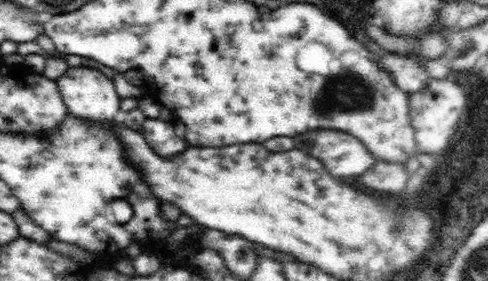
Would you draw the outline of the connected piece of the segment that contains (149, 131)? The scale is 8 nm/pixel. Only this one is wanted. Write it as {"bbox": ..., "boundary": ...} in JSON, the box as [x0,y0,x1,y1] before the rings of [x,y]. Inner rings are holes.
{"bbox":[141,118,188,158],"boundary":[[[149,118],[141,125],[141,135],[152,149],[157,149],[155,152],[160,154],[161,158],[173,158],[174,154],[181,153],[188,146],[185,139],[180,139],[176,135],[174,126],[175,121],[166,122]]]}

